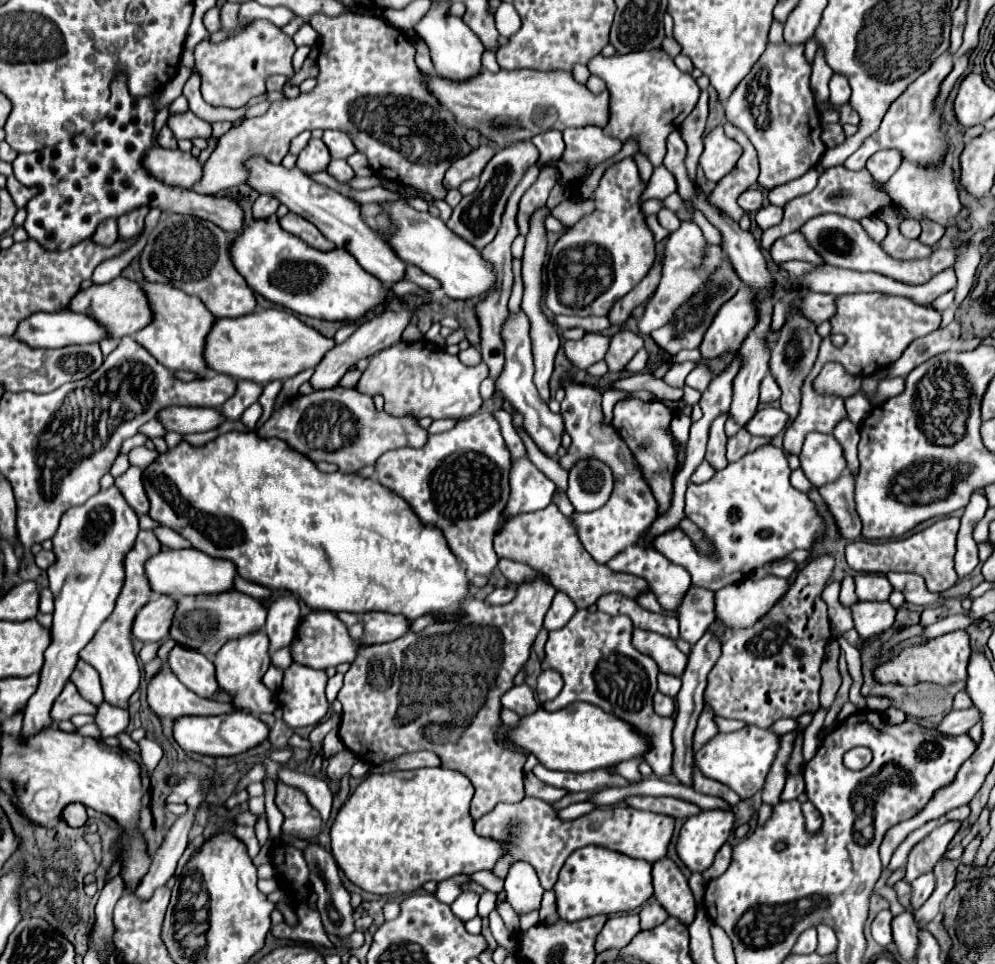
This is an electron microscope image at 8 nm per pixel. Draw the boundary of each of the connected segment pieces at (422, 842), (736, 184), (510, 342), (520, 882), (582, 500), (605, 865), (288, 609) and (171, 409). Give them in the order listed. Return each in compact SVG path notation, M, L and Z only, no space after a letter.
M419 768L409 772L369 774L349 800L339 808L331 826L331 852L343 874L361 890L387 896L387 894L413 894L423 888L425 882L447 880L455 874L473 874L477 870L491 870L513 846L513 842L501 842L477 836L473 820L469 816L469 802L473 798L471 782L461 772L445 768Z
M729 122L723 128L725 128L725 134L729 134L733 140L737 140L743 146L743 156L739 158L733 172L729 172L729 176L725 176L723 180L717 182L717 186L709 194L709 200L713 204L717 204L725 214L739 220L743 216L743 208L739 208L737 198L741 192L745 192L747 188L757 184L759 160L757 160L757 150L753 148L753 144L745 136L745 132L739 132L739 128Z
M511 314L505 322L503 334L507 338L507 360L505 368L497 380L497 386L507 402L515 410L519 410L525 416L525 428L529 428L529 436L539 448L545 448L545 452L557 452L561 446L561 436L565 432L565 422L561 414L555 414L549 410L549 406L541 400L535 384L533 384L533 356L531 356L531 338L529 338L529 320L525 314Z
M515 862L507 872L505 892L507 902L515 908L517 914L521 914L539 908L545 890L541 888L537 872L529 862Z
M597 458L577 460L569 470L567 498L577 512L593 512L601 508L613 492L613 472Z
M585 846L573 852L559 872L555 884L557 912L561 918L575 922L597 914L619 914L639 908L653 896L651 886L651 864L647 860L629 858L621 852L603 846Z
M281 596L269 606L265 634L269 636L269 654L289 646L297 634L301 614L295 596Z
M167 406L157 412L157 420L165 432L207 432L223 422L219 408L191 408L191 406Z

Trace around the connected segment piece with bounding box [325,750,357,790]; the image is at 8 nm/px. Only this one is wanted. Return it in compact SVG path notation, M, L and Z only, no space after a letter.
M341 750L341 752L337 752L337 754L331 754L329 758L327 758L327 778L329 778L329 786L331 786L331 790L335 790L337 788L337 782L341 780L341 776L343 774L347 774L349 772L349 768L355 764L355 760L357 760L357 756L353 756L353 752L349 752L349 750Z

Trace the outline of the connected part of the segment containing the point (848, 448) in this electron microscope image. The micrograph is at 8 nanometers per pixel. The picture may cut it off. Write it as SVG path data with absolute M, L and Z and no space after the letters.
M841 420L841 424L837 424L837 428L833 430L833 436L837 438L837 442L841 444L843 452L845 452L845 460L847 460L847 470L857 476L859 472L859 460L857 460L857 444L859 444L859 432L857 426L851 424L851 420Z

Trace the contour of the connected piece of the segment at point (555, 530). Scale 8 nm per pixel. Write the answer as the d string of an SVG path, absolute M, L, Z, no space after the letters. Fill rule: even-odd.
M555 504L549 506L549 514L521 514L513 516L501 532L495 534L495 552L515 562L523 562L543 574L547 574L557 590L563 590L571 596L577 608L589 608L601 596L619 592L623 596L635 598L639 592L647 590L645 580L633 574L617 574L607 566L595 562L591 554L583 548L577 528L569 518L565 518ZM543 538L549 538L543 550Z

